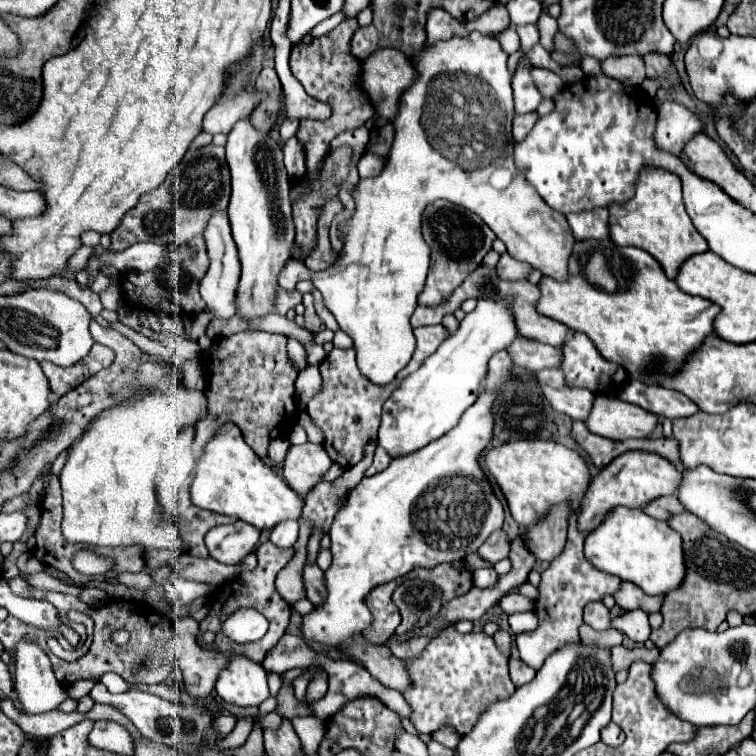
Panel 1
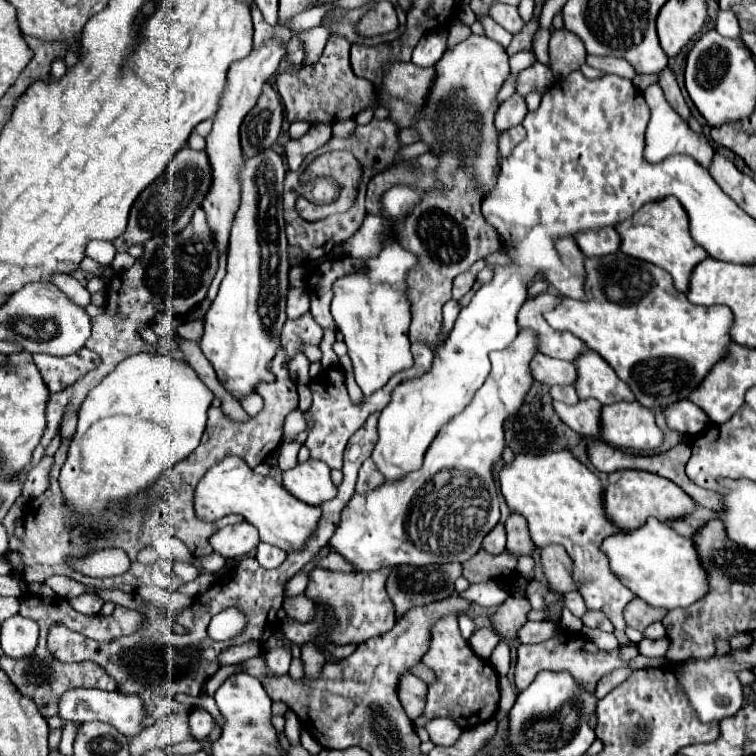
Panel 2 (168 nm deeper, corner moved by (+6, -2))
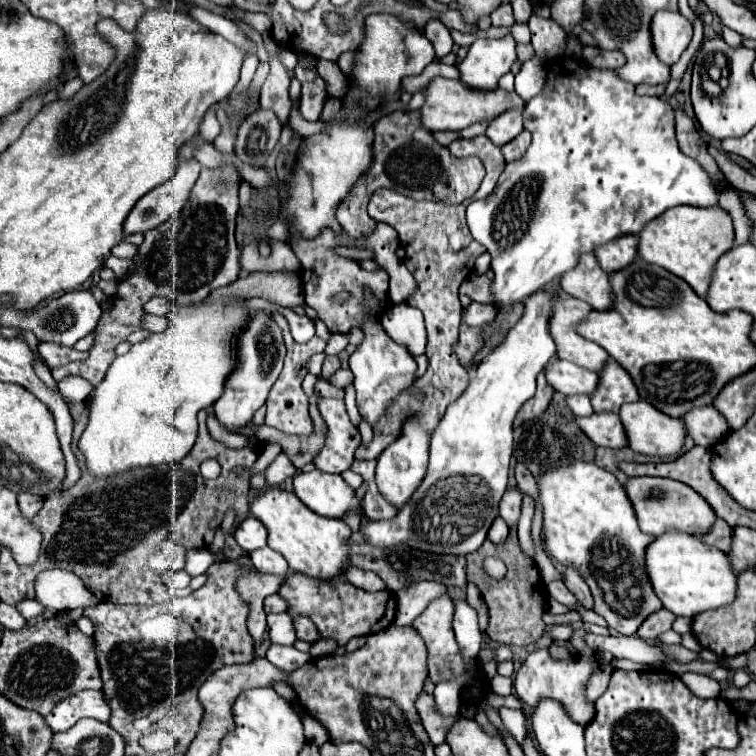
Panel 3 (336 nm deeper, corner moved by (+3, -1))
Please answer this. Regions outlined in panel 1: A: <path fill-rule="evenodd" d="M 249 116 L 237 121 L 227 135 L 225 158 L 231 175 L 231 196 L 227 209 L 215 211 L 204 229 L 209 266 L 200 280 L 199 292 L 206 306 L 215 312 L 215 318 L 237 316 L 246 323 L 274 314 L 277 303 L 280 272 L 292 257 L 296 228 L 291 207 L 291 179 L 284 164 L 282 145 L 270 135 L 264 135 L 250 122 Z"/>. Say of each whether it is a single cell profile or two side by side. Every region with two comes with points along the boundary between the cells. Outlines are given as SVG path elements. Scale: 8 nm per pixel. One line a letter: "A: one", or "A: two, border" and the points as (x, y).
A: two, border (227, 209), (230, 232), (235, 242), (240, 267), (234, 298), (235, 315)

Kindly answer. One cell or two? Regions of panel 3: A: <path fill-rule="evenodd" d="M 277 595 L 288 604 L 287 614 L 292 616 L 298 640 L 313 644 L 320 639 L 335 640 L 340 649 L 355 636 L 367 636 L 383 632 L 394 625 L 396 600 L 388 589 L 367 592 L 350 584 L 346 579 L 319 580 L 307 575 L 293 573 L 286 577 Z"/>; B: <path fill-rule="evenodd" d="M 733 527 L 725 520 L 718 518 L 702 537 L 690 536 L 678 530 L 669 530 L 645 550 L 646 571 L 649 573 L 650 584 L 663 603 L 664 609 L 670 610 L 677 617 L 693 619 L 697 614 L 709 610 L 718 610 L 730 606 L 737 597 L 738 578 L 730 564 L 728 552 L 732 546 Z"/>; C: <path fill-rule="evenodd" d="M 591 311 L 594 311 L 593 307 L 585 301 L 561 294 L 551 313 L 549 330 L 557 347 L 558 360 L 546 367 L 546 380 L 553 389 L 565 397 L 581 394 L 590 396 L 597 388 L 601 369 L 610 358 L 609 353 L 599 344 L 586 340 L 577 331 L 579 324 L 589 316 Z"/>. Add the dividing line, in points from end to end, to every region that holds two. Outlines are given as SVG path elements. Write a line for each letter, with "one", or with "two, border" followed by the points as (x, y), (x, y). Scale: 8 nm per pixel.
A: two, border (292, 617), (295, 614), (306, 616), (316, 627), (321, 638)
B: two, border (701, 537), (700, 539), (703, 542), (727, 553)
C: two, border (558, 359), (567, 359), (599, 373)

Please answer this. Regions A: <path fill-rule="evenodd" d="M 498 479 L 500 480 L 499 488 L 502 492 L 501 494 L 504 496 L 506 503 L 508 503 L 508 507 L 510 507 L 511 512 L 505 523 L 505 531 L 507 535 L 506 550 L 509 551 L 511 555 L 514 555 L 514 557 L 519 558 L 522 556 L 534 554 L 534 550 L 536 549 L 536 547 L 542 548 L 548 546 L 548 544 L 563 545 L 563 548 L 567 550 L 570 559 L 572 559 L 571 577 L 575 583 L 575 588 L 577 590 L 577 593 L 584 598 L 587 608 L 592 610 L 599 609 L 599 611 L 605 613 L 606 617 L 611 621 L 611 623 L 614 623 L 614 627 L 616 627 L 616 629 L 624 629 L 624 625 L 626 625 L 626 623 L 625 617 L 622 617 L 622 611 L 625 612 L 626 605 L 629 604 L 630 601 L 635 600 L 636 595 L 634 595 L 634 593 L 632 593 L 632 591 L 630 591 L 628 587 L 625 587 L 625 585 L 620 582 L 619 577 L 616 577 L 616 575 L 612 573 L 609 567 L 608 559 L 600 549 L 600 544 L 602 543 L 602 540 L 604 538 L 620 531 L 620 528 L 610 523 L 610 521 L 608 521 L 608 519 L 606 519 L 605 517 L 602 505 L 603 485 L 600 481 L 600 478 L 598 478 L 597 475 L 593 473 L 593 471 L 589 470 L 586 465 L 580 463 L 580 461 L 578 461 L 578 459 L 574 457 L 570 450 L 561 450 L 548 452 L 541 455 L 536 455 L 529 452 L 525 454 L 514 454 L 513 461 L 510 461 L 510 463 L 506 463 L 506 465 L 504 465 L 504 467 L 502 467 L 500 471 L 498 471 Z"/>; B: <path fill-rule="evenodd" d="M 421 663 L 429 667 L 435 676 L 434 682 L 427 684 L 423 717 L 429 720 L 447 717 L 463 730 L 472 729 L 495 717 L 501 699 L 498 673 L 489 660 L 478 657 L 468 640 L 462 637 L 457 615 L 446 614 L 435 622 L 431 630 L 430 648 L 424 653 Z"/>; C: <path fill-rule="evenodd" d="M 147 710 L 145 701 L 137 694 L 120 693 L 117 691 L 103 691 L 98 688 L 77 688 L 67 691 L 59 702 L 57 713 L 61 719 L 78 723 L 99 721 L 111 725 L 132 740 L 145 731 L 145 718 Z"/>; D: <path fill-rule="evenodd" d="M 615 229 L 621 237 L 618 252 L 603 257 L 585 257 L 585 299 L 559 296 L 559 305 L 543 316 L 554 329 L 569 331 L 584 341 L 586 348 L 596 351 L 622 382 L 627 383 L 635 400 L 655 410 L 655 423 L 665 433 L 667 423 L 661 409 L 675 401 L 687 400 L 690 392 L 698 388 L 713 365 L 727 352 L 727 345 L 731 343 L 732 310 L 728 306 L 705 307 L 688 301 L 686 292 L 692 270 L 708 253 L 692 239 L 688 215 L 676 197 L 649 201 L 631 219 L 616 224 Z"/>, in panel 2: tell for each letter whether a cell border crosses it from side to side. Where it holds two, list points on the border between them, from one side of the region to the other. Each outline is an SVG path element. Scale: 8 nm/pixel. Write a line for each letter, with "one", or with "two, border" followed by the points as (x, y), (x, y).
A: two, border (511, 513), (516, 512), (526, 521), (530, 539), (536, 546)
B: one
C: one
D: two, border (619, 250), (635, 258), (641, 258), (660, 266), (669, 274), (672, 284), (685, 293)

